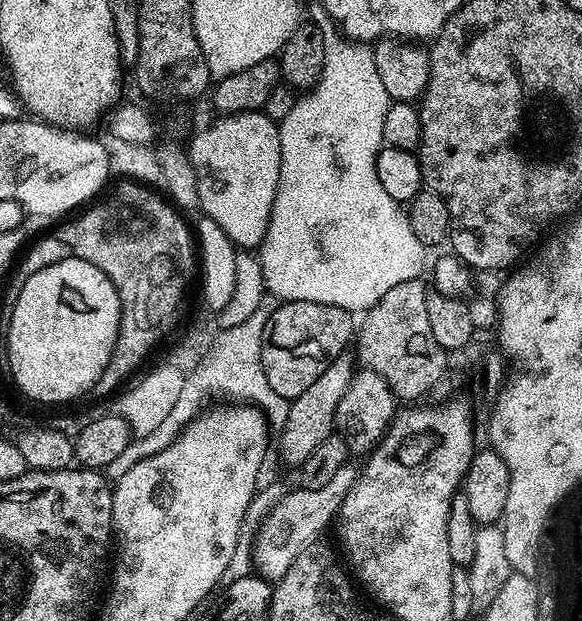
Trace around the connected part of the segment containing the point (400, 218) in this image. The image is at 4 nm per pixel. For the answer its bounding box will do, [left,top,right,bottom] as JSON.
[257,16,429,312]

